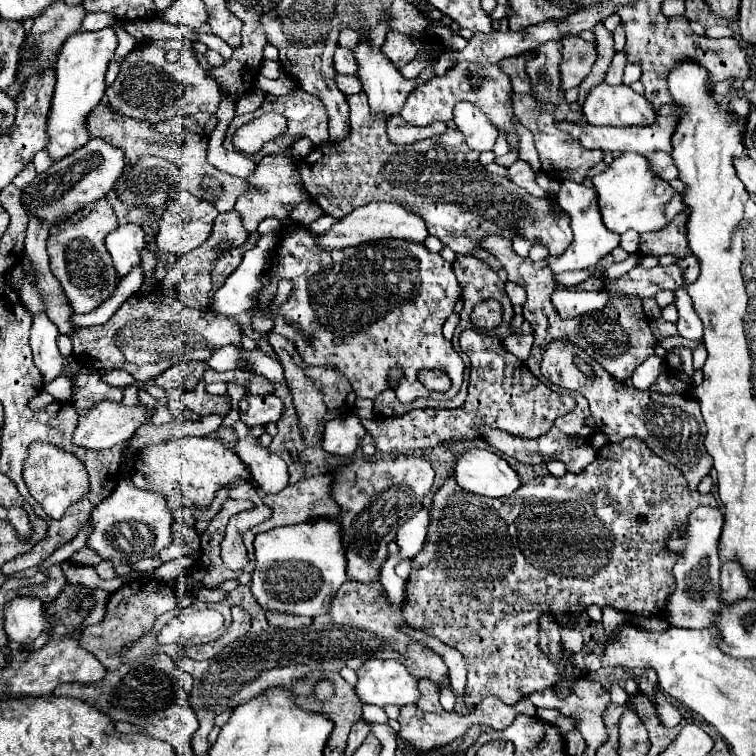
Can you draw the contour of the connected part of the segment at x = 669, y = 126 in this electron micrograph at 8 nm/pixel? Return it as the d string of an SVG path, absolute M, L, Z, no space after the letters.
M658 116L656 122L652 126L622 126L622 128L598 128L598 126L592 126L588 122L584 124L576 124L576 122L558 122L558 128L568 132L572 138L576 138L576 142L580 142L580 146L584 146L586 150L604 150L604 152L636 152L636 154L642 154L646 156L648 152L654 152L654 150L662 150L662 152L670 152L672 150L672 144L670 144L670 138L674 134L674 128L676 128L676 122L678 118L676 116Z

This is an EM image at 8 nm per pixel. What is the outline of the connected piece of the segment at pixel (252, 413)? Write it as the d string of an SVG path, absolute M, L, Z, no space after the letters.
M246 394L240 400L240 420L246 426L266 426L270 422L278 422L282 418L284 404L278 396L254 396Z

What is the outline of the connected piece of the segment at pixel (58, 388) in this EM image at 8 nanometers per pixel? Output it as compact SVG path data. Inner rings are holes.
M56 378L56 382L52 380L52 384L44 386L46 392L50 392L58 402L70 402L72 398L72 386L70 384L64 384L64 378Z

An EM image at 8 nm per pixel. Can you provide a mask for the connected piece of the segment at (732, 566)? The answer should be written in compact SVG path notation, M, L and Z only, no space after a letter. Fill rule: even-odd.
M736 560L724 562L720 570L720 586L722 586L722 598L730 604L738 598L744 598L744 594L750 594L752 586L748 576L744 574L744 566L736 564Z

